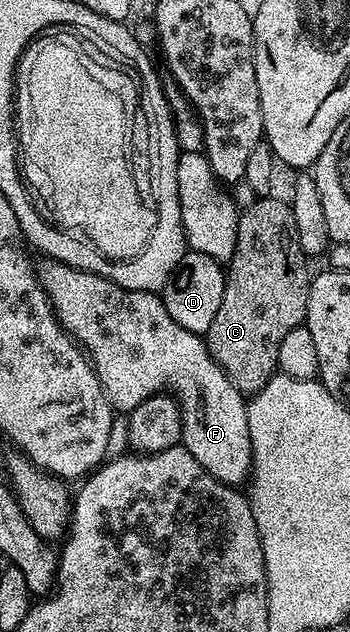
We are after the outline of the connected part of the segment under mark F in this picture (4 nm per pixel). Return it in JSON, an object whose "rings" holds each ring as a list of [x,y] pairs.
{"rings":[[[46,257],[41,261],[43,263],[39,262],[36,267],[38,280],[54,307],[54,315],[84,348],[111,408],[118,413],[129,413],[136,409],[136,405],[140,405],[140,401],[163,394],[169,389],[182,409],[181,446],[192,453],[192,457],[196,457],[196,461],[200,461],[200,465],[204,465],[204,469],[212,473],[212,477],[222,483],[245,484],[252,474],[254,458],[248,433],[247,400],[226,376],[224,369],[220,369],[220,365],[206,348],[205,338],[184,329],[184,325],[176,325],[161,294],[153,291],[129,291],[110,279],[105,279],[103,275],[81,271],[79,267],[62,263],[59,259]]]}

